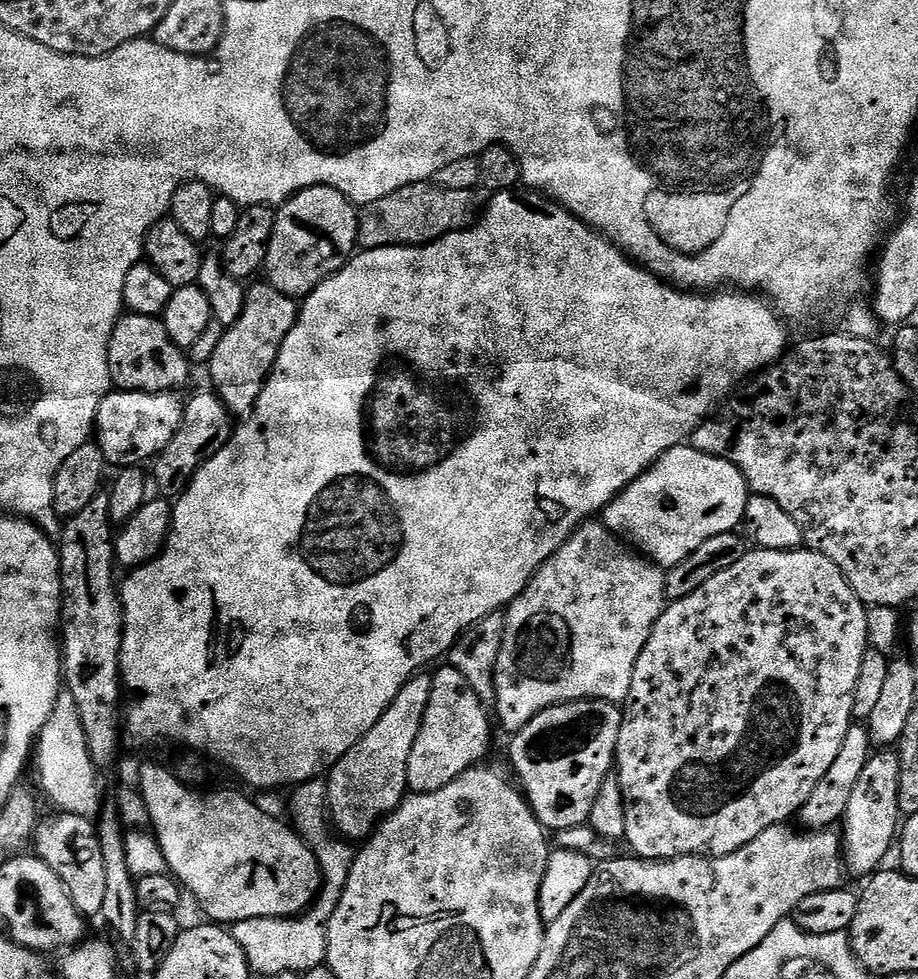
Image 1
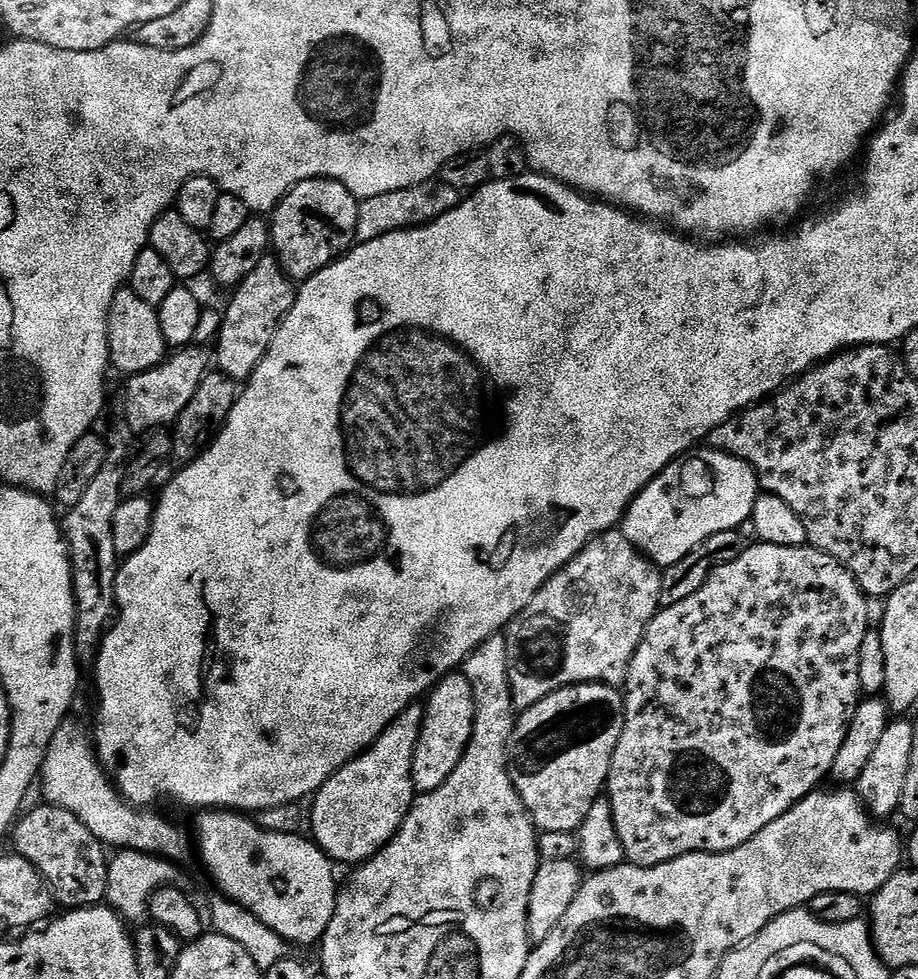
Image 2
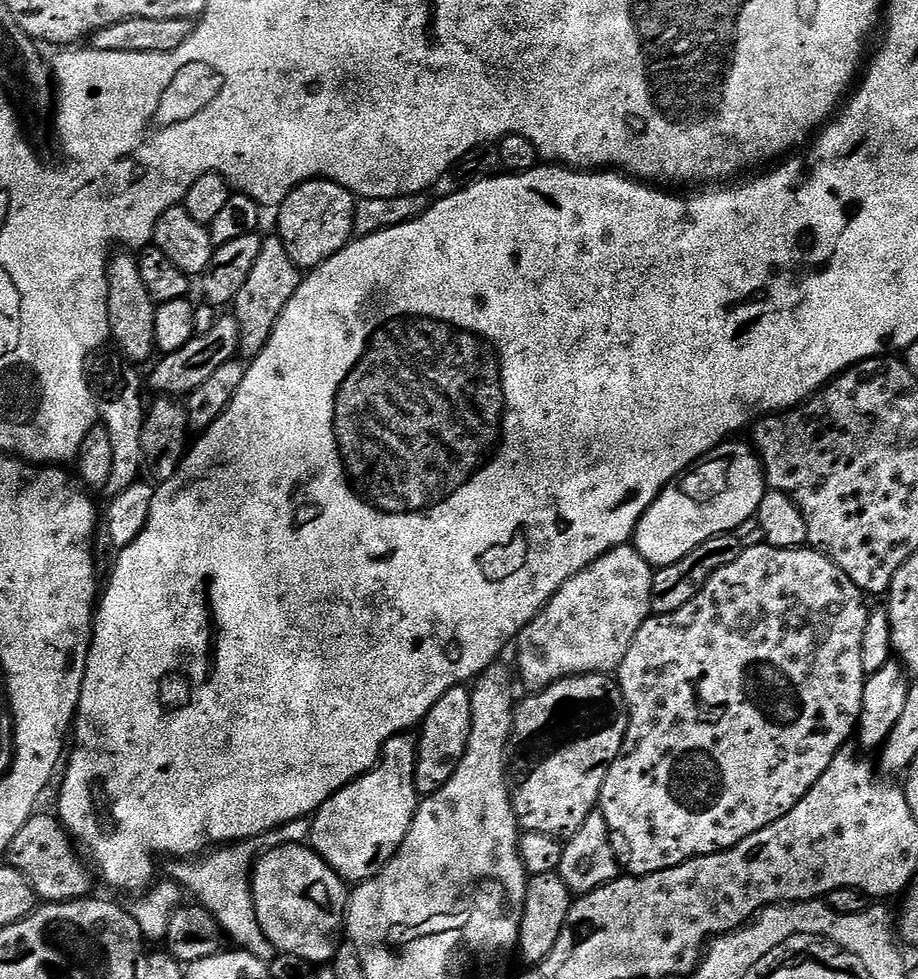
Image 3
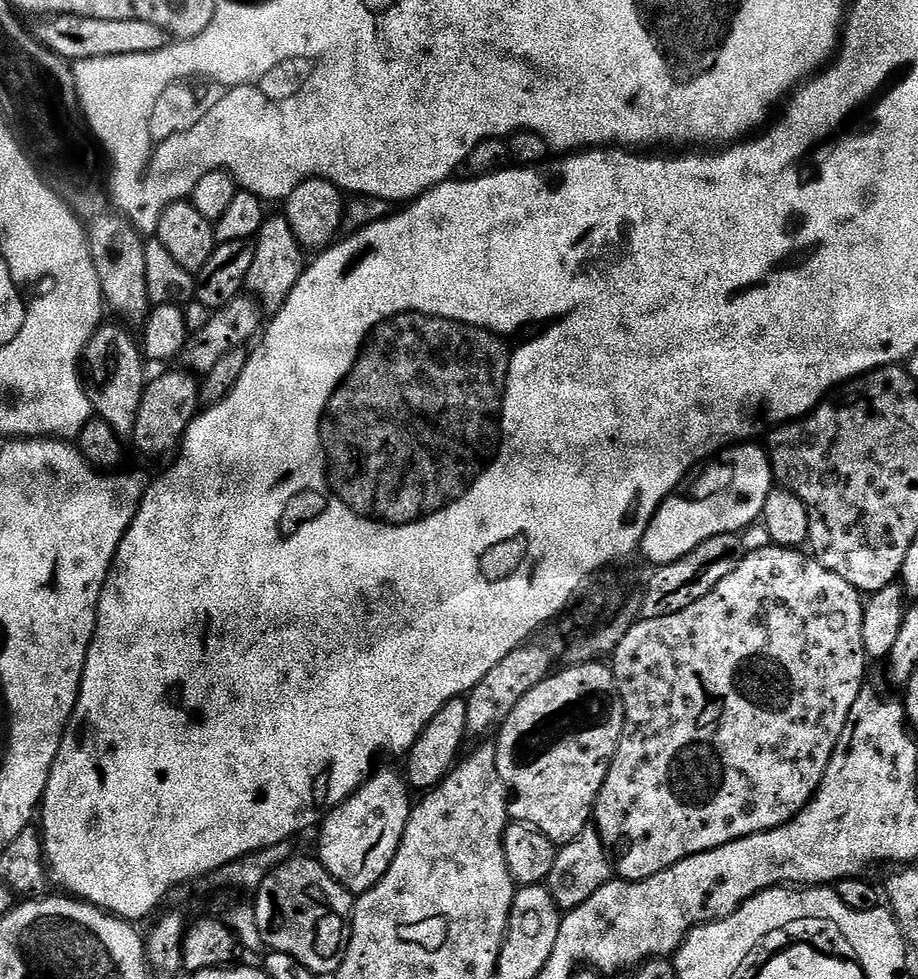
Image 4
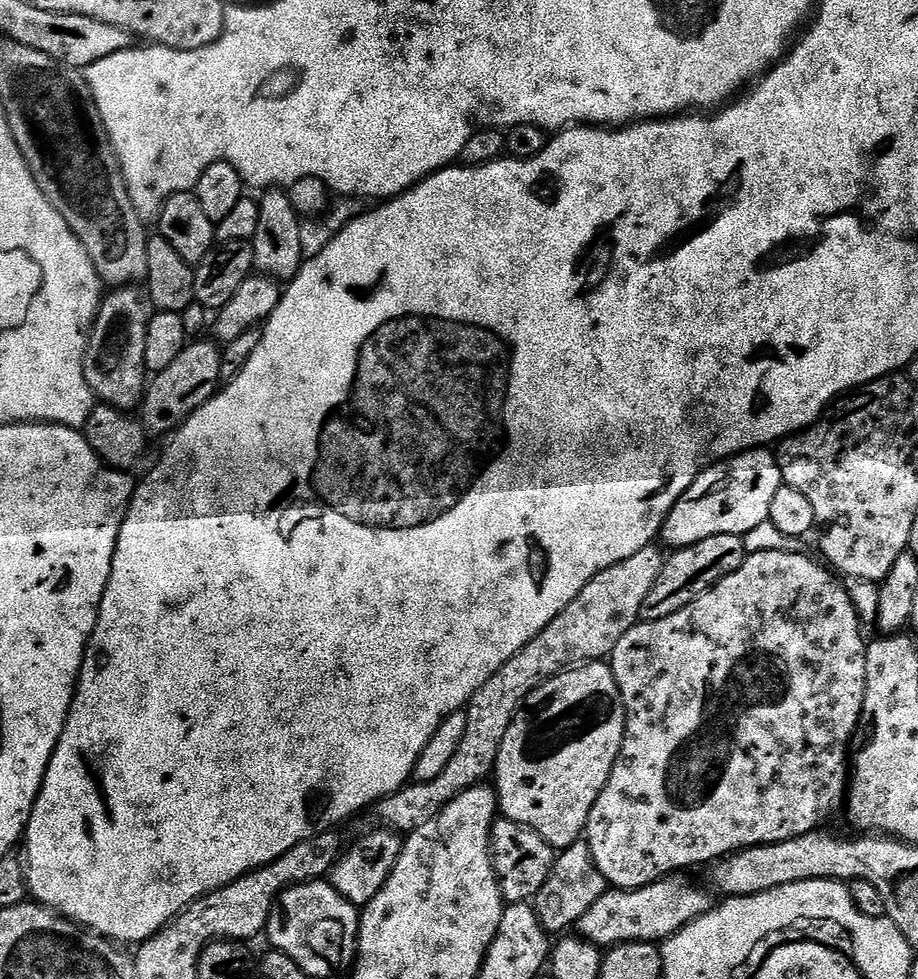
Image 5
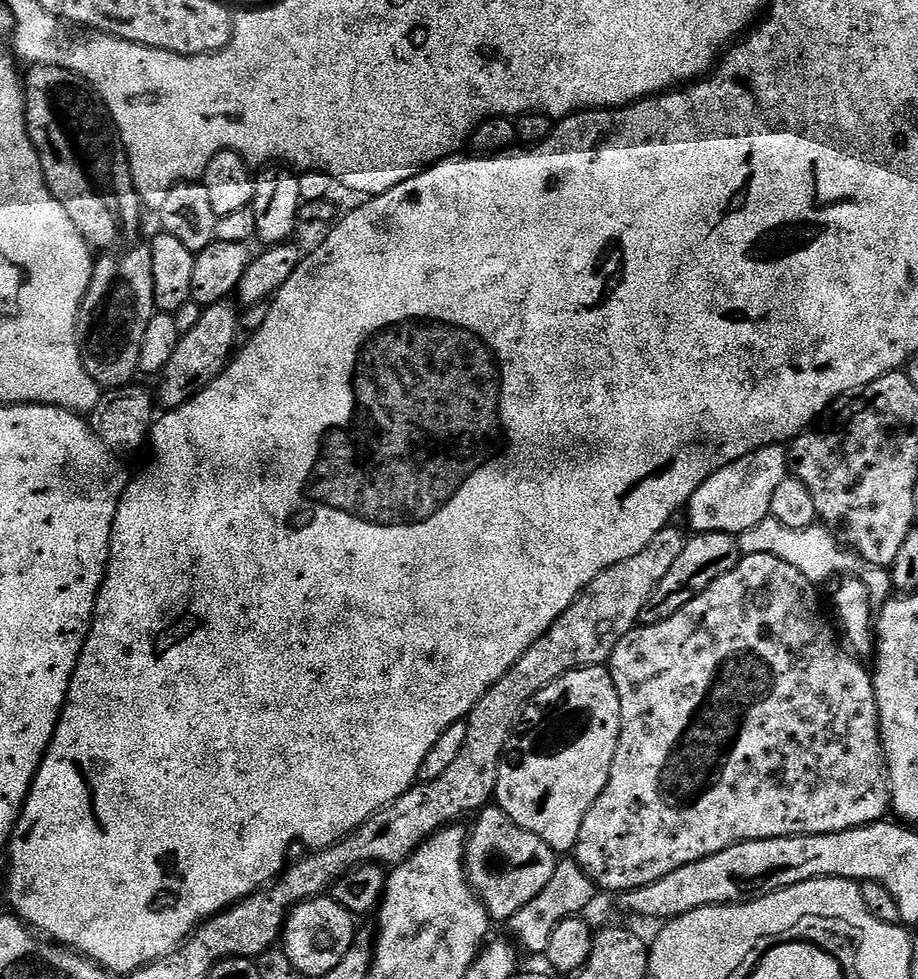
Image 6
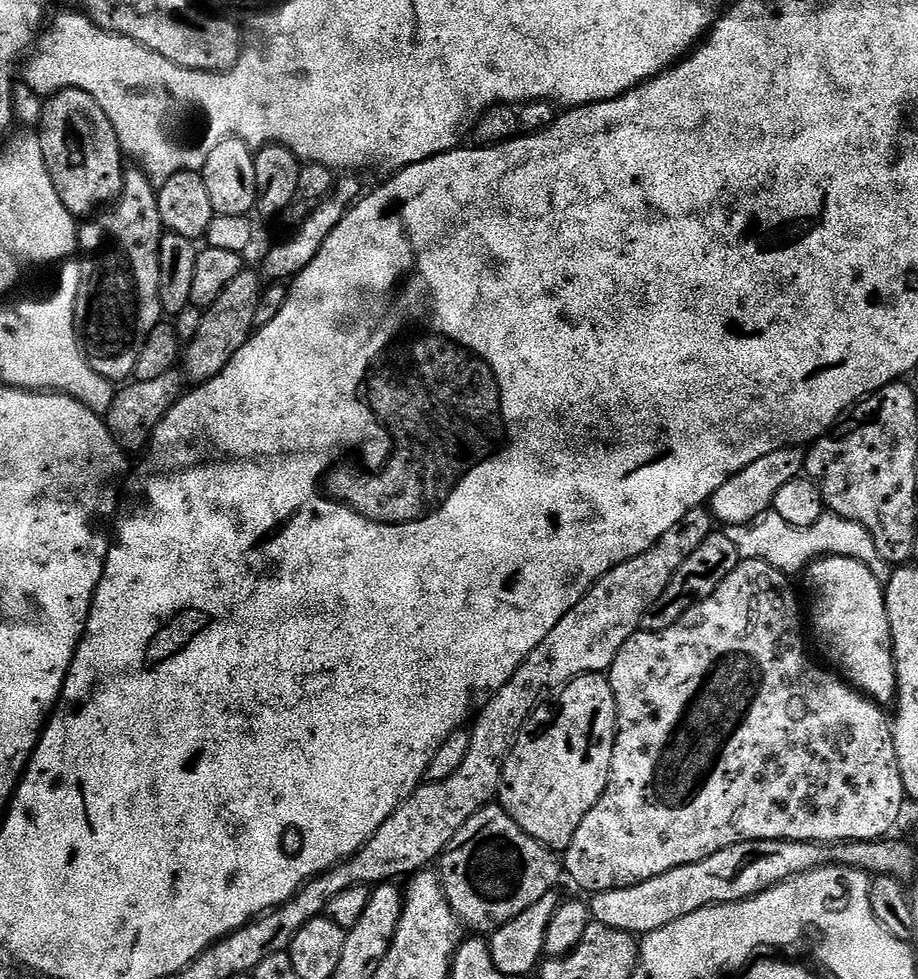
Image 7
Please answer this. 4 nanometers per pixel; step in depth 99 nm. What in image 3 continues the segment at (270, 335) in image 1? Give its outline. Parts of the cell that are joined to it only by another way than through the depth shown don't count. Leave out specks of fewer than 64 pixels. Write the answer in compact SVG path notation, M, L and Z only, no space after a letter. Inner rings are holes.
M265 235L262 239L262 254L258 254L258 262L254 262L254 270L250 270L250 278L246 278L242 290L238 290L238 298L233 300L230 308L238 322L240 331L241 353L254 358L266 346L270 334L274 334L274 326L278 318L286 310L290 298L298 290L302 279L302 270L286 254L286 246L279 235Z

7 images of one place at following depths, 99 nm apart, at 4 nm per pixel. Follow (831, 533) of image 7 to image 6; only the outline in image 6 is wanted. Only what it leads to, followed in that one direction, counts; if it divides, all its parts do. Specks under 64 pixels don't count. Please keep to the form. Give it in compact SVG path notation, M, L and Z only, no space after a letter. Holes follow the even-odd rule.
M770 514L762 522L758 522L758 526L739 533L738 539L743 555L774 554L774 558L782 558L782 562L790 562L790 566L802 570L802 574L806 574L808 581L814 585L824 586L827 580L835 581L837 578L860 580L870 594L873 609L883 608L894 595L891 571L865 562L859 552L841 544L829 528L813 526L790 530L790 526L782 526L782 522L778 522Z

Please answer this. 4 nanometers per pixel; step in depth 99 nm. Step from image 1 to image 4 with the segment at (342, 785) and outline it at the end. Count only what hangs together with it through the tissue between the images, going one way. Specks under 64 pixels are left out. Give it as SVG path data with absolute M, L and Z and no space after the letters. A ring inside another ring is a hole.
M377 767L360 789L325 815L318 828L318 859L347 892L359 894L370 890L390 870L414 807L411 794L410 785L401 773L399 776L392 768Z

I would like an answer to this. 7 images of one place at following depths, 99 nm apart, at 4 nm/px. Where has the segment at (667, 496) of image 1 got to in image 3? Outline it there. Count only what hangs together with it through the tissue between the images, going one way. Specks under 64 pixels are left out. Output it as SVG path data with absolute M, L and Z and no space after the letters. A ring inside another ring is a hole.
M725 442L720 447L709 452L699 462L692 465L687 472L671 480L669 484L658 494L658 498L642 514L642 518L636 527L634 537L634 546L642 558L651 564L653 569L665 568L678 558L686 558L690 550L702 546L715 536L735 533L736 528L740 528L749 519L750 521L756 515L756 509L760 507L762 498L766 491L766 481L764 479L764 469L760 463L759 455L747 443L732 444Z

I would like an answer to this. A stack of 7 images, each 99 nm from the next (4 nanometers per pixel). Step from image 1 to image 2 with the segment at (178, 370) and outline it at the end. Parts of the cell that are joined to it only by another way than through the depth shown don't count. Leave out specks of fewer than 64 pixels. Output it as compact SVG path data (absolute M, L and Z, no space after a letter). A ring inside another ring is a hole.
M130 286L119 288L114 294L114 302L110 306L108 315L108 359L113 369L124 372L125 377L136 376L139 372L148 372L163 364L169 355L170 349L166 341L162 338L162 322L157 309L150 306L150 302L142 302L138 294Z

